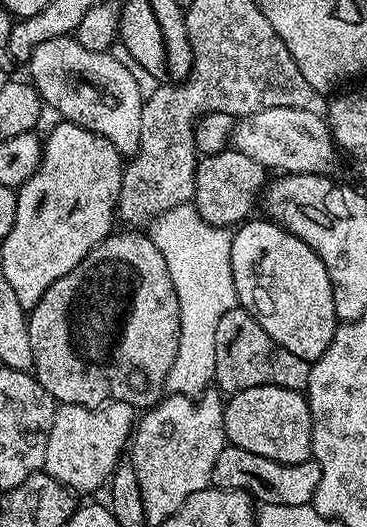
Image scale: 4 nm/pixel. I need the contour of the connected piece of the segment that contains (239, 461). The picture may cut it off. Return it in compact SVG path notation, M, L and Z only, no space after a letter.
M225 446L222 454L218 454L212 475L215 487L242 490L261 505L309 506L318 490L318 482L322 482L322 470L314 458L297 464L283 464L274 462L274 458L262 458L262 454L250 454L250 450L231 446Z

